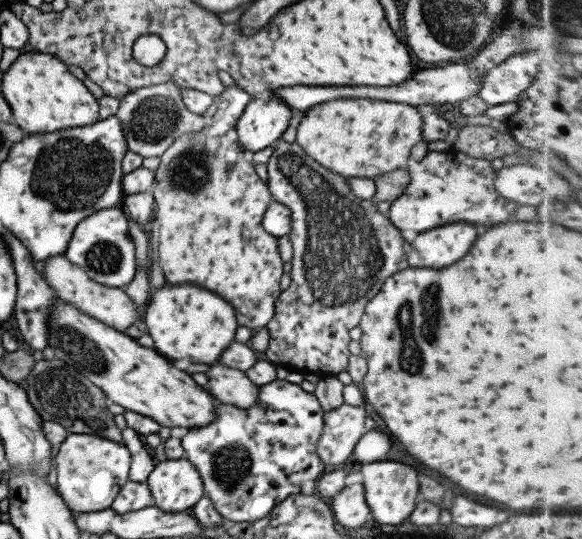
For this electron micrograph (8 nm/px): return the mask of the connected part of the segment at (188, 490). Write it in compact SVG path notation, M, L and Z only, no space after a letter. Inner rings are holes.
M184 458L156 461L145 483L162 512L184 512L204 495L198 472Z

